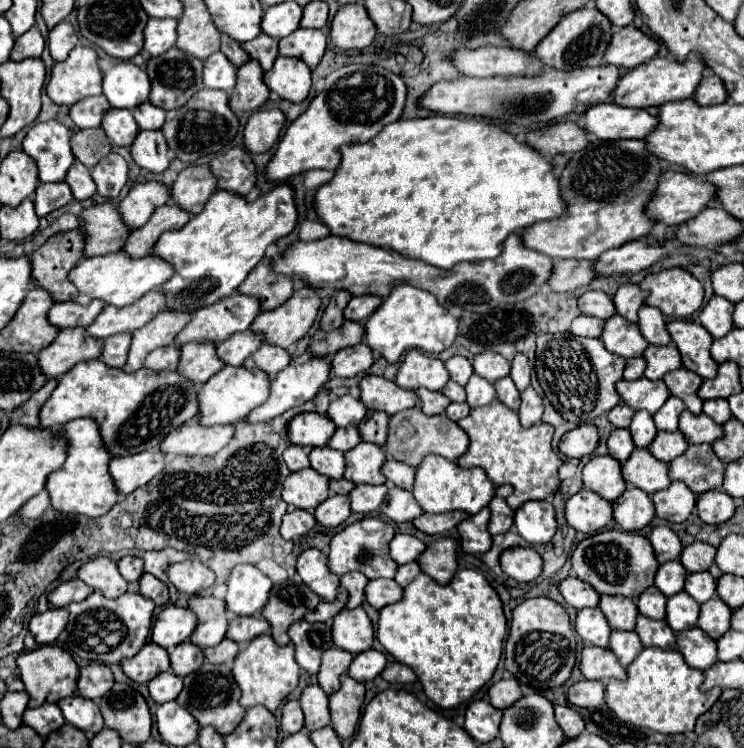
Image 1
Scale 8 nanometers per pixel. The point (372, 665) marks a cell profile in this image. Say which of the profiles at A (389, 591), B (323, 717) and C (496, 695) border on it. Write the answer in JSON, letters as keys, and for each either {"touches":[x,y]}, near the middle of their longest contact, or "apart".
{"A":"apart","B":"apart","C":"apart"}

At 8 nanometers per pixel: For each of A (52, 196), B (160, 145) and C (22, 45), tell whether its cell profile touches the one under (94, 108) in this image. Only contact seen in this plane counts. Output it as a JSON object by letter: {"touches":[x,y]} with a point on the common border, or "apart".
{"A":"apart","B":"apart","C":"apart"}

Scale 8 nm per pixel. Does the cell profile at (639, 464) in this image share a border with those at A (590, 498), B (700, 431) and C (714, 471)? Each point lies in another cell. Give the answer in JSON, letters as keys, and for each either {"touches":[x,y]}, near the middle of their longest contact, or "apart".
{"A":"apart","B":"apart","C":{"touches":[668,472]}}

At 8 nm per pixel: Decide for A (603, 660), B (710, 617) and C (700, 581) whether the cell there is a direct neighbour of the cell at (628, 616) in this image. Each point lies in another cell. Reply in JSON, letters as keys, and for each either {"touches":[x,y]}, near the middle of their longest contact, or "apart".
{"A":"apart","B":"apart","C":"apart"}

